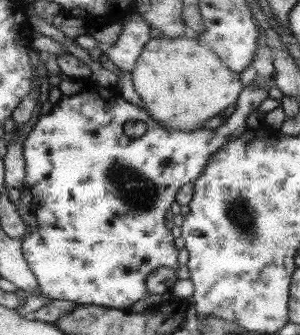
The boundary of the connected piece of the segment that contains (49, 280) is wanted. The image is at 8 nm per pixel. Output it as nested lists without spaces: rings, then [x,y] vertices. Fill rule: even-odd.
[[[274,76],[269,78],[265,85],[250,83],[243,87],[235,100],[235,107],[226,120],[214,129],[190,129],[183,131],[180,129],[167,129],[159,122],[156,122],[146,111],[139,109],[125,101],[116,87],[102,87],[91,80],[84,80],[83,88],[73,95],[60,95],[55,104],[52,104],[51,110],[43,115],[39,115],[36,123],[27,133],[22,145],[22,156],[25,164],[25,177],[22,188],[30,190],[31,203],[30,209],[36,218],[36,229],[28,229],[21,239],[21,254],[24,261],[28,264],[28,269],[32,272],[36,283],[38,284],[39,295],[49,300],[68,300],[76,305],[102,306],[103,308],[112,308],[113,310],[128,310],[129,307],[146,298],[145,280],[146,276],[154,268],[170,268],[176,274],[179,273],[177,263],[178,251],[173,243],[171,231],[164,227],[164,213],[169,209],[170,204],[174,202],[174,195],[178,188],[183,184],[191,183],[200,173],[202,167],[206,164],[207,158],[217,149],[223,147],[230,139],[234,138],[245,127],[245,118],[251,112],[254,112],[260,102],[267,98],[269,88],[274,86]],[[127,120],[140,120],[146,125],[146,132],[138,138],[131,138],[124,135],[122,126]]]

